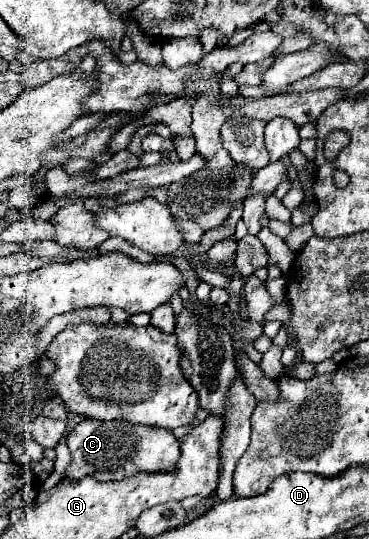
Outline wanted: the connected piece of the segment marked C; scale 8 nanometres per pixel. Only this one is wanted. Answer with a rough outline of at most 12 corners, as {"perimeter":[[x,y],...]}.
{"perimeter":[[81,420],[67,478],[165,472],[179,440],[127,420]]}

